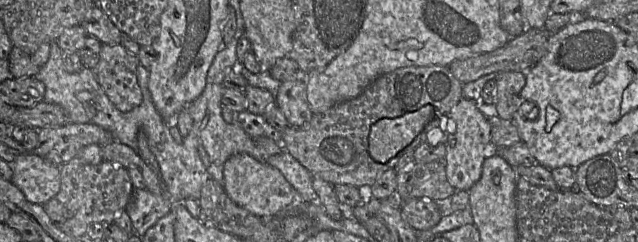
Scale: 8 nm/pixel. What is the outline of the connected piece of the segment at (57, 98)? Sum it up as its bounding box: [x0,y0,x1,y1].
[35,41,103,119]

